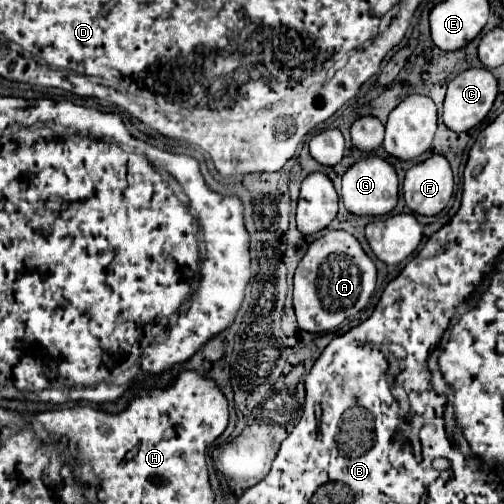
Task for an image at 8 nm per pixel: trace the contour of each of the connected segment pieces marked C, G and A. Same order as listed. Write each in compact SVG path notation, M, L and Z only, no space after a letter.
M470 68L470 70L458 74L448 84L444 110L442 110L444 124L456 134L470 130L472 126L480 124L486 118L486 114L490 112L496 96L498 96L498 82L496 82L496 78L492 76L490 70L486 70L486 68Z
M368 156L366 160L350 166L342 176L340 200L346 210L356 216L384 216L392 212L398 202L398 176L392 164L378 156Z
M332 230L314 240L294 274L294 312L298 326L310 334L334 332L342 322L366 308L376 288L376 266L354 236Z

